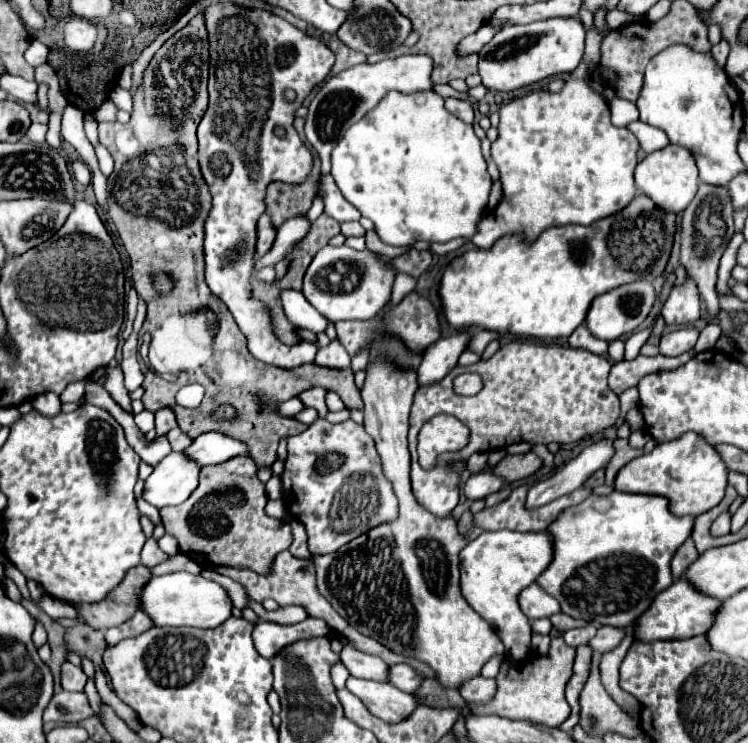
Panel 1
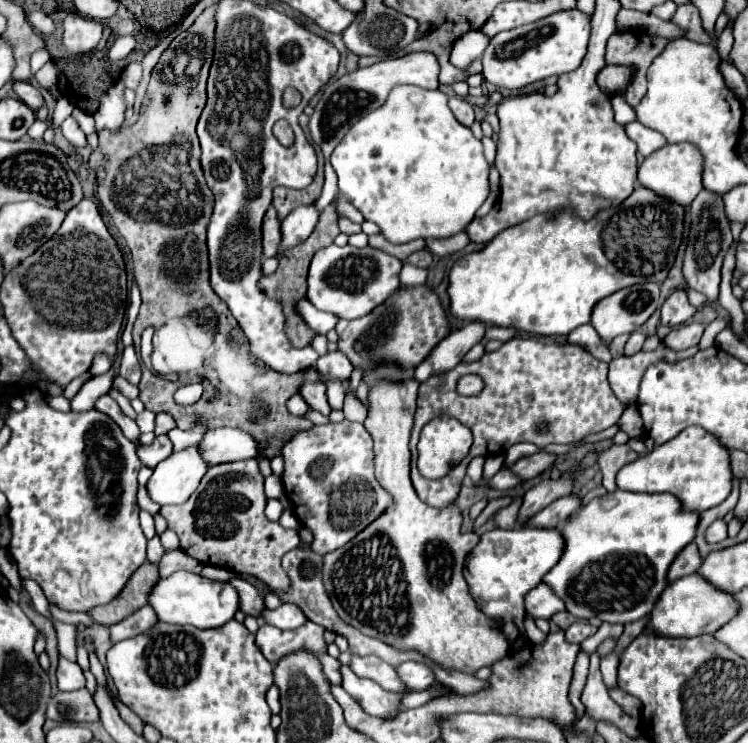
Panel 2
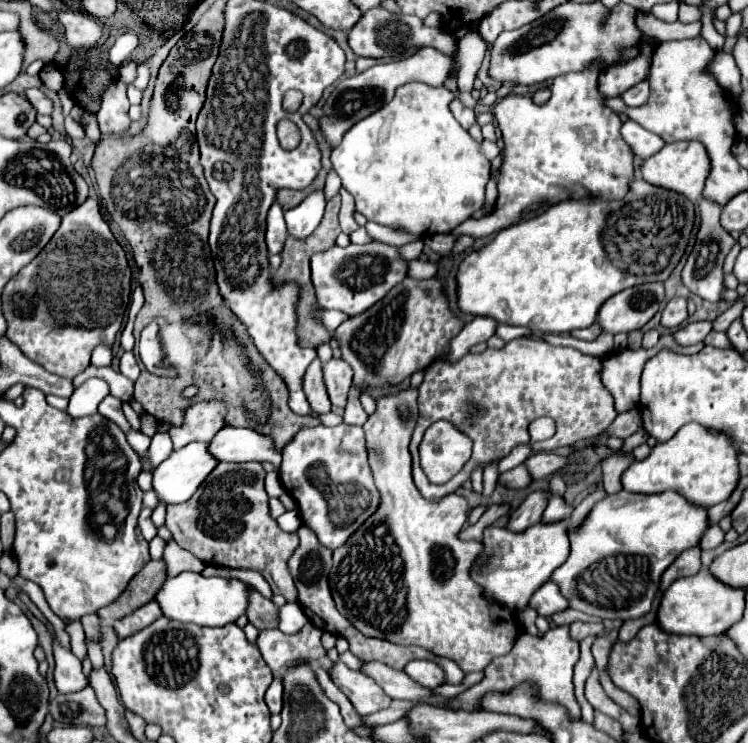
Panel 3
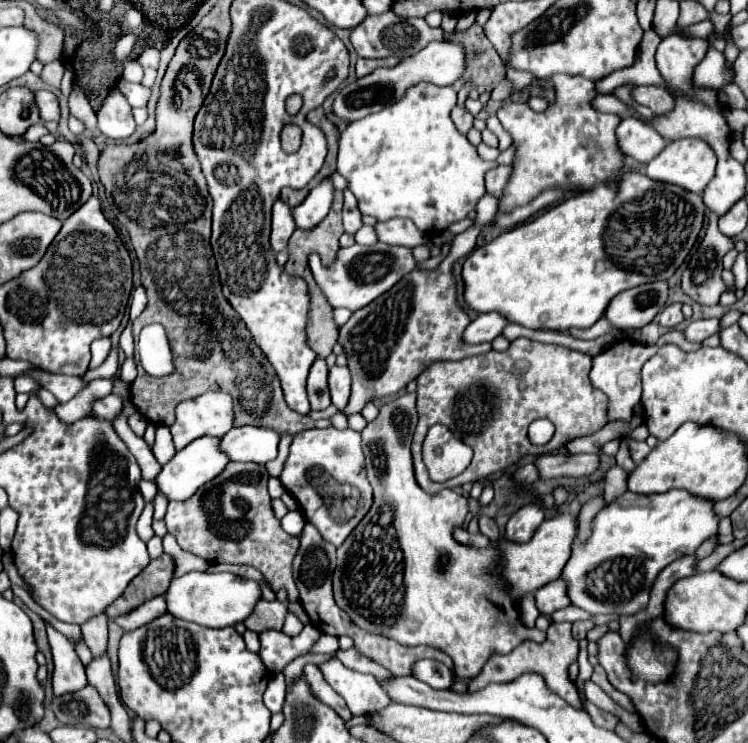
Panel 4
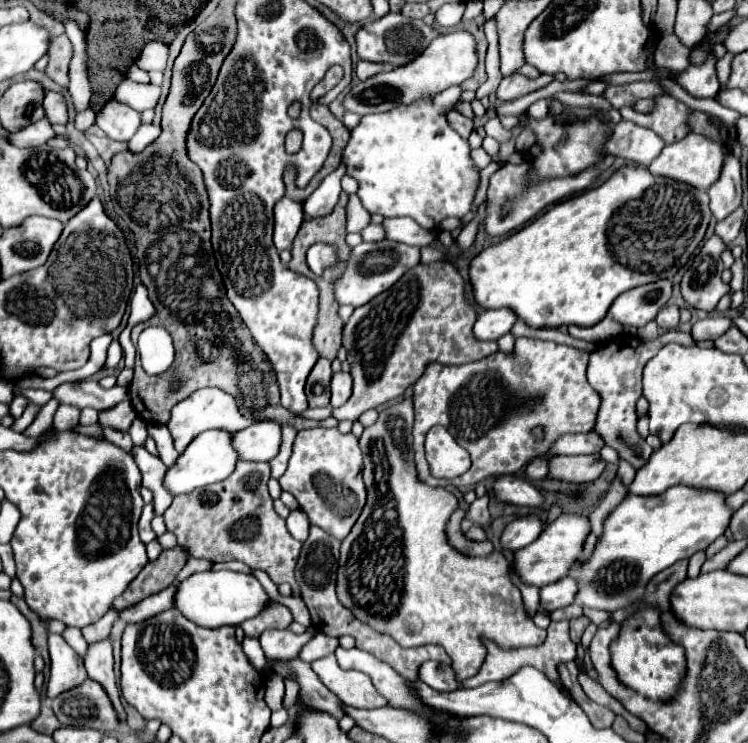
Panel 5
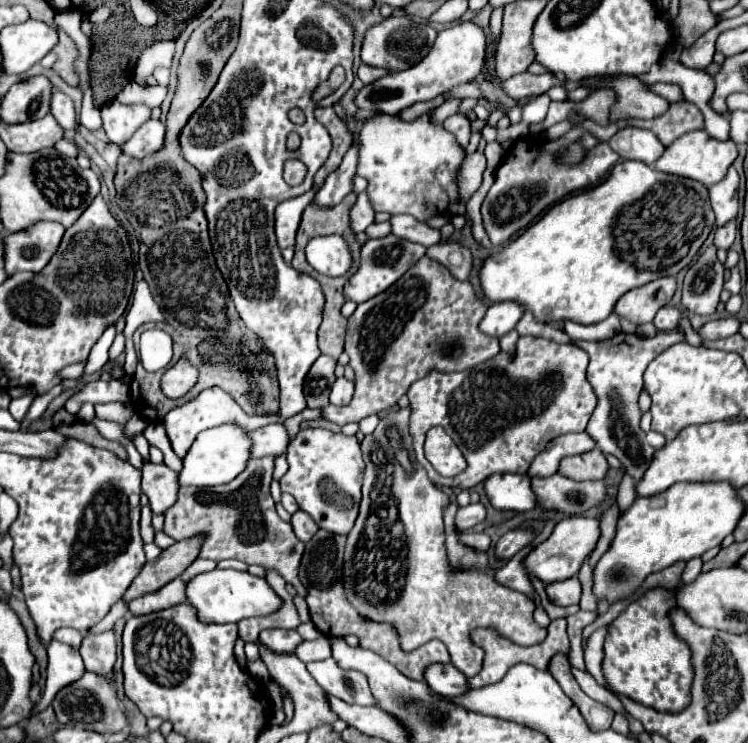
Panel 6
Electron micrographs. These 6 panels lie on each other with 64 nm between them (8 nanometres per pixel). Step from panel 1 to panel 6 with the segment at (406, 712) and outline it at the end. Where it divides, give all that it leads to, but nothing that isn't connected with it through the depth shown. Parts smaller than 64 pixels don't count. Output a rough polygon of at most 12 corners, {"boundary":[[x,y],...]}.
{"boundary":[[334,658],[308,662],[308,672],[348,704],[376,706],[368,678]]}

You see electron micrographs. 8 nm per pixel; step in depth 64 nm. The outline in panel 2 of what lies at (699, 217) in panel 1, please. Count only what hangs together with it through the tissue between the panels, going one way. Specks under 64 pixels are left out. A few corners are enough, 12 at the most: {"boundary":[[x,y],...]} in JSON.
{"boundary":[[702,190],[688,208],[684,278],[718,300],[732,244],[722,194]]}

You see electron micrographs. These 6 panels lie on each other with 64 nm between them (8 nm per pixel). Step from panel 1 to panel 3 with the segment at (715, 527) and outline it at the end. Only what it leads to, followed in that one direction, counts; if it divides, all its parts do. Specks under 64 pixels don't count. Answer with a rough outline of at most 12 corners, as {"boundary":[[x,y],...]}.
{"boundary":[[710,524],[700,548],[716,548],[724,542],[724,530]]}

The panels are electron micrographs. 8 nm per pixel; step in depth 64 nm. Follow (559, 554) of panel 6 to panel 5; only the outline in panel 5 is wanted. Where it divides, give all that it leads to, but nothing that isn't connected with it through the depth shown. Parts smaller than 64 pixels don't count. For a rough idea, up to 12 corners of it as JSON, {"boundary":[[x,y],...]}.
{"boundary":[[560,514],[514,552],[514,574],[538,588],[580,556],[588,518]]}

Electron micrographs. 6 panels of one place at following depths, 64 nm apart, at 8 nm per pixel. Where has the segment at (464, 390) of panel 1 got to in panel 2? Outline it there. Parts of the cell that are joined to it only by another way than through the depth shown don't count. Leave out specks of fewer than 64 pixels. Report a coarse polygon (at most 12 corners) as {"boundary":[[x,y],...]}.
{"boundary":[[469,374],[459,379],[459,394],[478,394],[484,386],[478,375]]}

